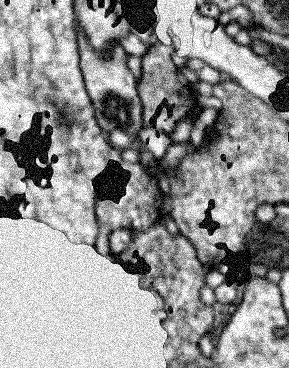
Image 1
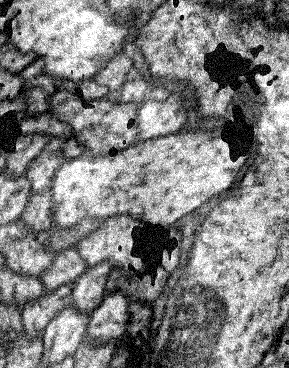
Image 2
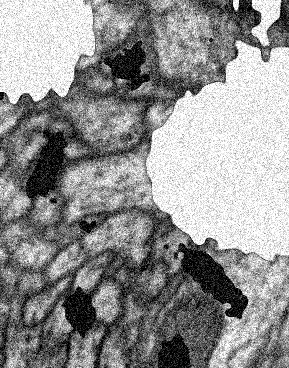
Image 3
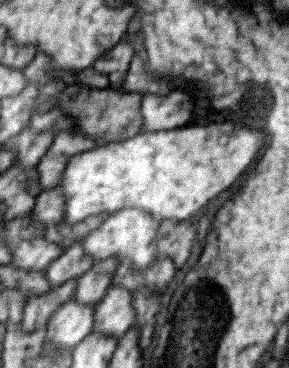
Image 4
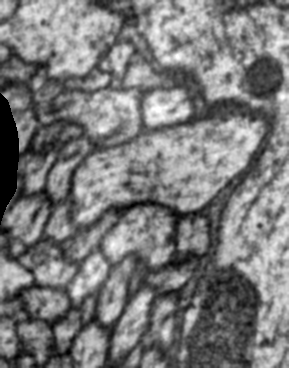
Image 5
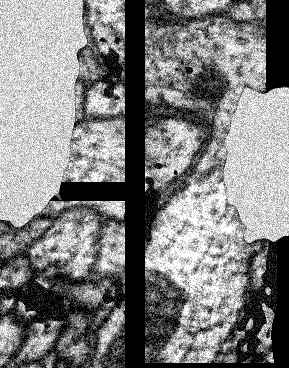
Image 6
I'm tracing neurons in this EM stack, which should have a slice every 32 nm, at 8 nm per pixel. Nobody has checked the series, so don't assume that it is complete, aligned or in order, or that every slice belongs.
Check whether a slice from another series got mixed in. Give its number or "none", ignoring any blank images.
1

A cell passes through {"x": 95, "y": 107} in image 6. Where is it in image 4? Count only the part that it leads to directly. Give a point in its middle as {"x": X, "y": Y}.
{"x": 162, "y": 113}

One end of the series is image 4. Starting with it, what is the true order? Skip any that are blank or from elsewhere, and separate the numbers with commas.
4, 3, 2, 5, 6

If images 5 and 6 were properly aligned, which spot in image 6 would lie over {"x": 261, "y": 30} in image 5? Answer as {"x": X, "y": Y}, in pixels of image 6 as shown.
{"x": 212, "y": 42}

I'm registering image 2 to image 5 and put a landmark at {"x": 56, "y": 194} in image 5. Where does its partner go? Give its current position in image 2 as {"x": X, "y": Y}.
{"x": 33, "y": 185}

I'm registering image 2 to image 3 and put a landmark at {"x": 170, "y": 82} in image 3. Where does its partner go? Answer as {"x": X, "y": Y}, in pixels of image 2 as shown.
{"x": 163, "y": 78}

